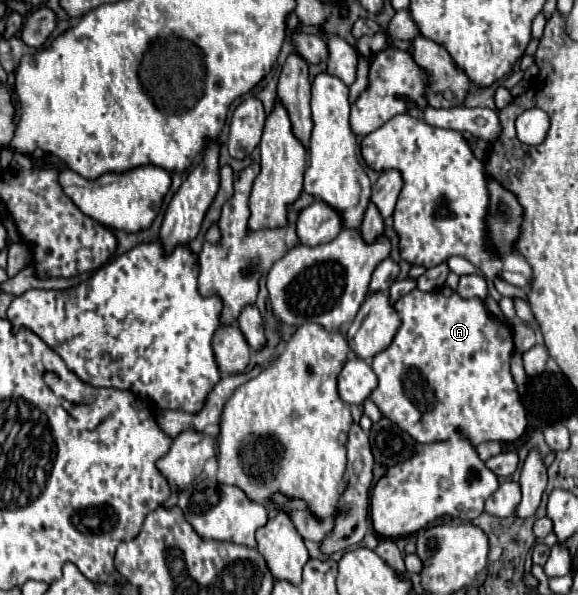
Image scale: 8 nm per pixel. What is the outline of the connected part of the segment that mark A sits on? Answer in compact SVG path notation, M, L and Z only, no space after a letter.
M412 290L410 294L402 296L396 304L394 304L398 316L400 316L400 328L392 340L392 344L378 352L372 358L372 370L378 376L378 386L376 390L370 394L370 400L380 408L380 412L394 420L394 424L398 424L404 432L408 432L410 436L414 436L416 442L420 444L432 444L432 442L444 442L450 440L456 432L460 432L472 446L478 446L482 442L514 442L518 440L524 430L526 430L526 410L522 408L522 402L518 402L518 386L510 374L510 356L514 350L514 338L512 338L512 328L498 322L496 318L492 318L486 310L486 306L482 304L482 300L474 300L474 298L462 298L458 294L450 294L444 296L442 292L422 292L422 290Z

